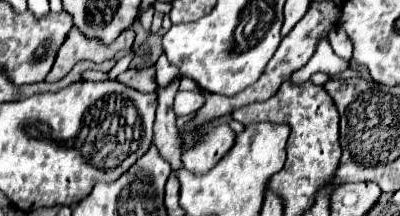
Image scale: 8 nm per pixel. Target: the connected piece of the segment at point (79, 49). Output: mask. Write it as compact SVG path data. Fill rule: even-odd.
M76 25L68 31L62 47L58 49L56 61L52 71L46 75L46 81L58 81L62 79L72 67L74 63L78 63L80 59L90 59L94 63L102 63L106 59L112 59L118 51L122 49L130 49L134 43L134 31L126 29L122 31L114 43L106 45L100 39L92 39L88 35L84 35Z

